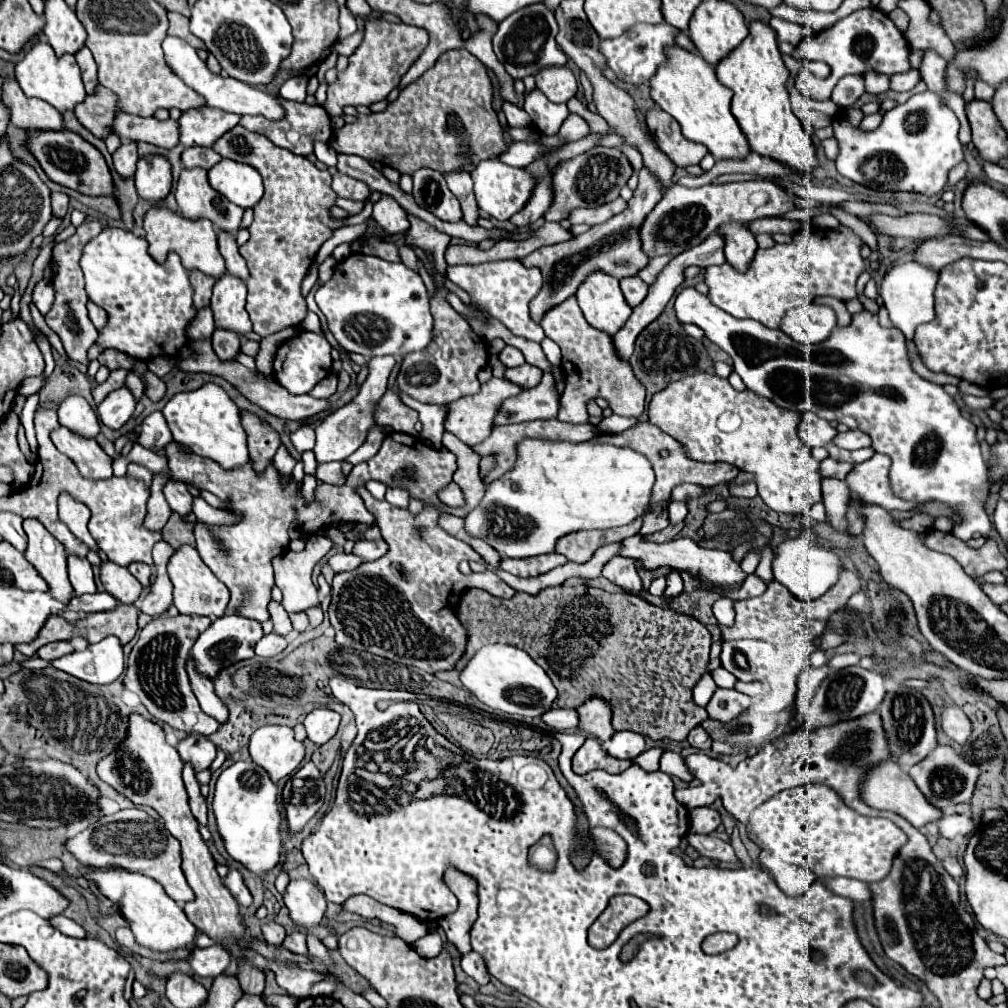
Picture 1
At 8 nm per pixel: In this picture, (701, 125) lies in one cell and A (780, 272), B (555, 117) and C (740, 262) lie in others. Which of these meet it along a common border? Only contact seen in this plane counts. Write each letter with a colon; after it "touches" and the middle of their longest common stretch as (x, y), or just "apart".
A: apart
B: apart
C: apart

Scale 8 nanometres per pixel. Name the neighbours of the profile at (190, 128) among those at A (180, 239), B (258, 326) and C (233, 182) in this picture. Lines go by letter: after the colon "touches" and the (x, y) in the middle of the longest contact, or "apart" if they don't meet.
A: apart
B: touches (224, 133)
C: apart

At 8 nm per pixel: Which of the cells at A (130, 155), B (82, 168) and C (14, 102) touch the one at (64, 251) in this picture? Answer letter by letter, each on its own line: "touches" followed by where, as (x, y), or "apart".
A: apart
B: apart
C: apart

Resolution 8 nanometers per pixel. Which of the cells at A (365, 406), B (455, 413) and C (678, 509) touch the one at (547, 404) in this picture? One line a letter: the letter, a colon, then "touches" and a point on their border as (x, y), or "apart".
A: apart
B: touches (500, 404)
C: apart

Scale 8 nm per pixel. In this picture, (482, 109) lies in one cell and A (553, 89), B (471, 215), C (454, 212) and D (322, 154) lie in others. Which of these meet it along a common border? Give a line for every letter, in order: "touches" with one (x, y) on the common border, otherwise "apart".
A: apart
B: touches (458, 170)
C: touches (428, 168)
D: touches (332, 147)

